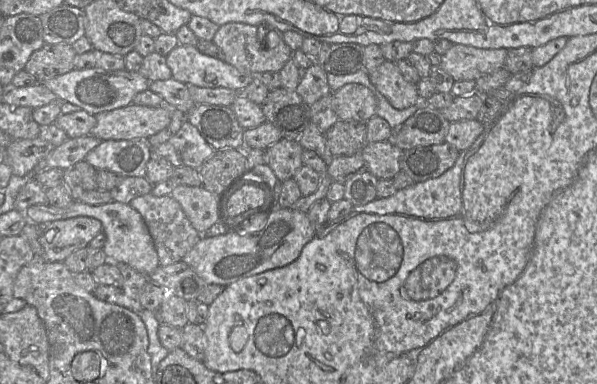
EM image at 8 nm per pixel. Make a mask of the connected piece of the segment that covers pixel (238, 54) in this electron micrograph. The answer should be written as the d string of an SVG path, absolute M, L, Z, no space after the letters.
M231 22L219 27L213 42L222 50L226 63L245 73L259 76L264 72L280 72L291 59L293 51L285 43L282 33L268 25Z

